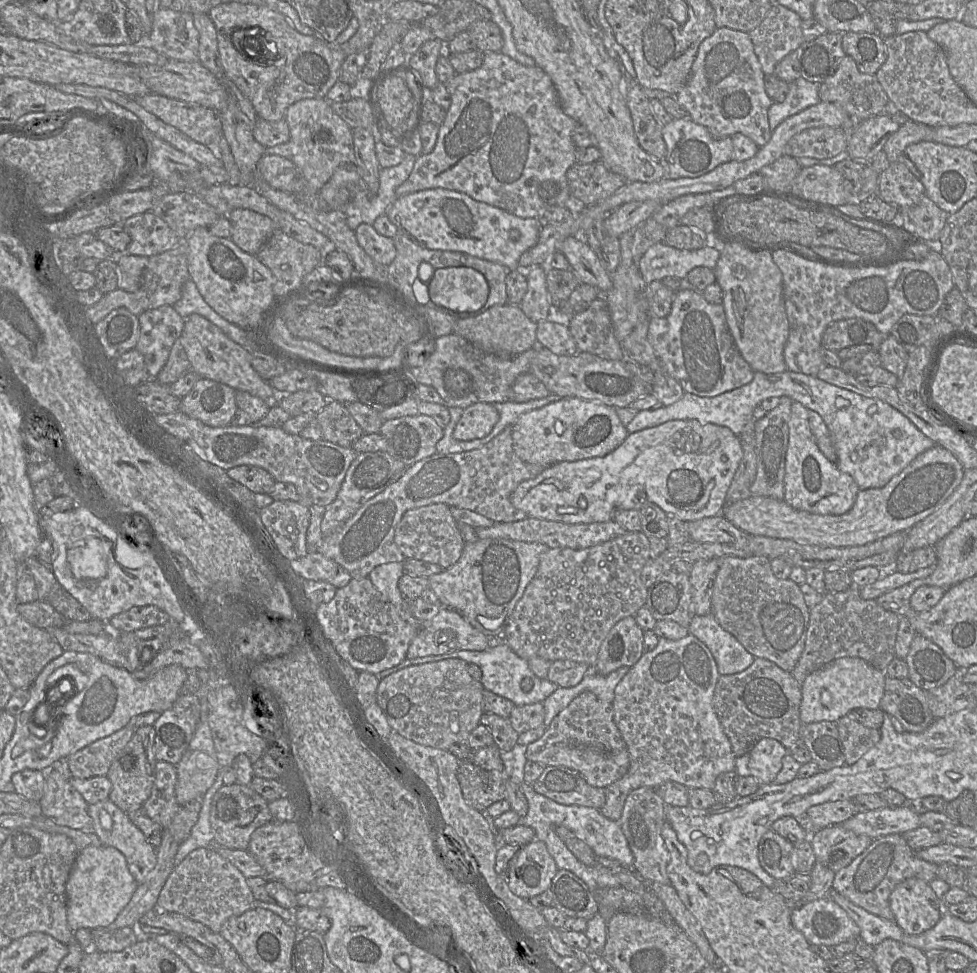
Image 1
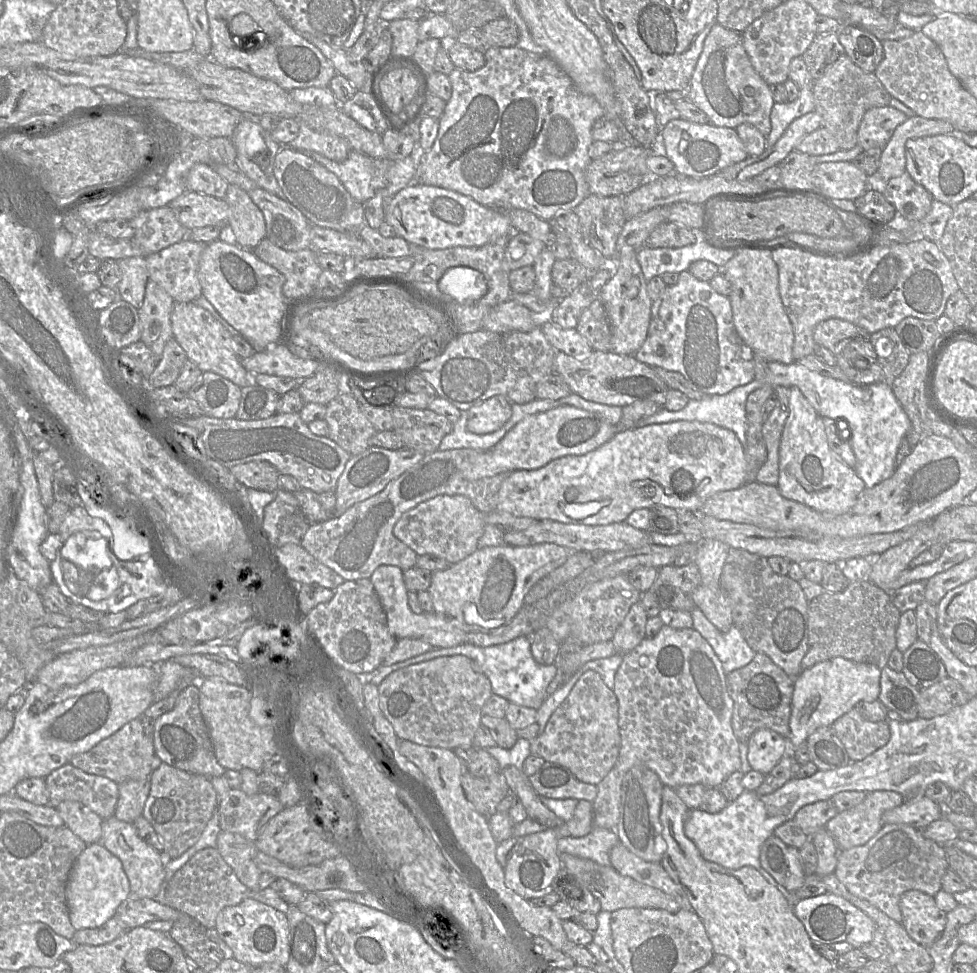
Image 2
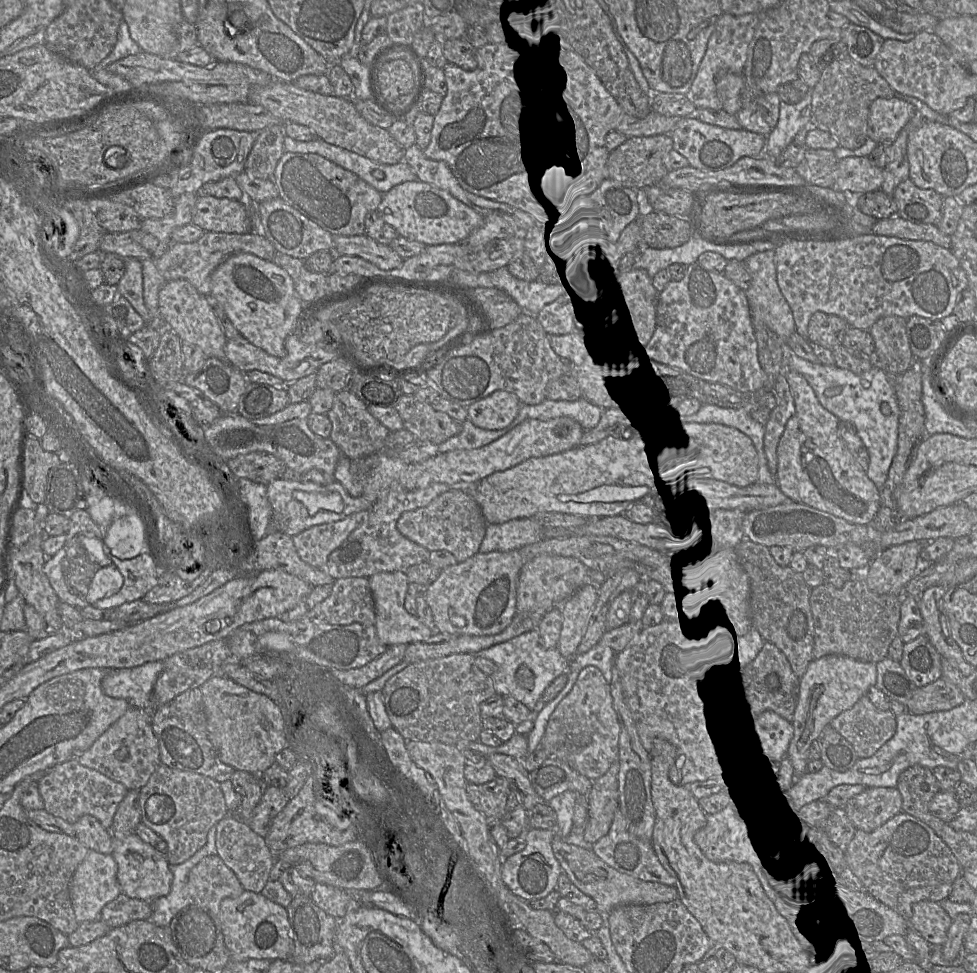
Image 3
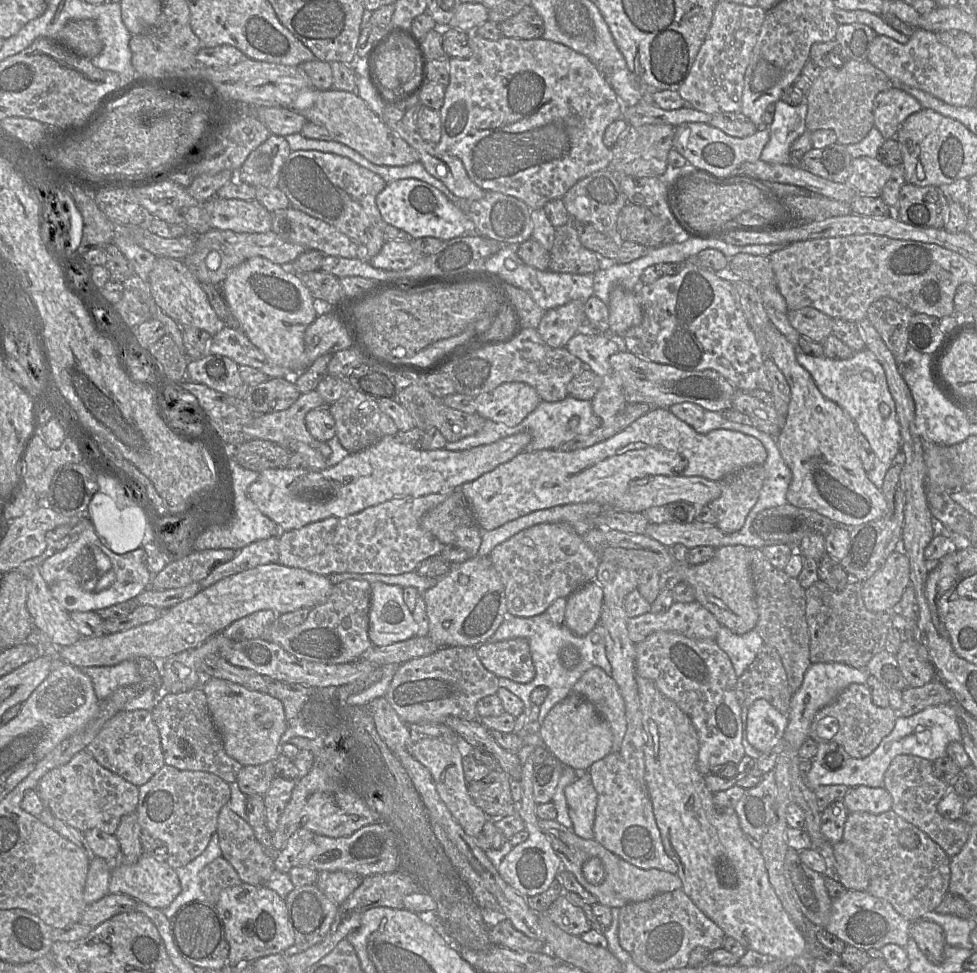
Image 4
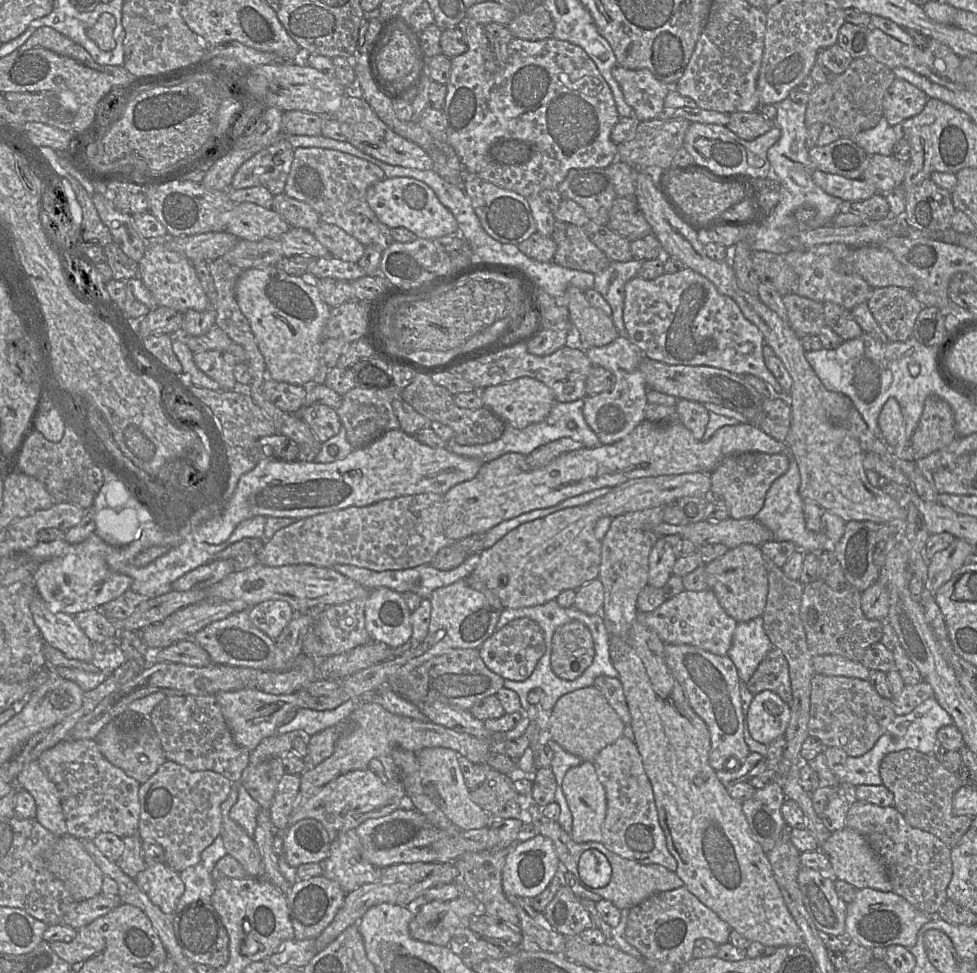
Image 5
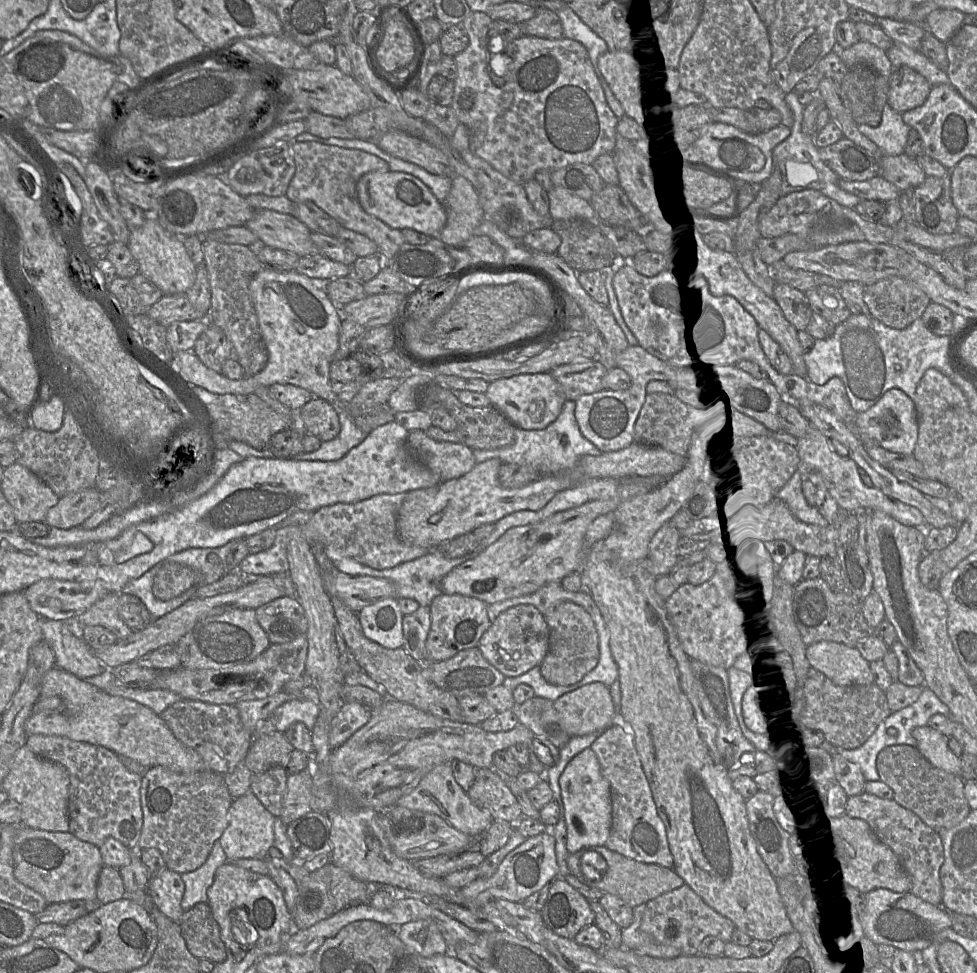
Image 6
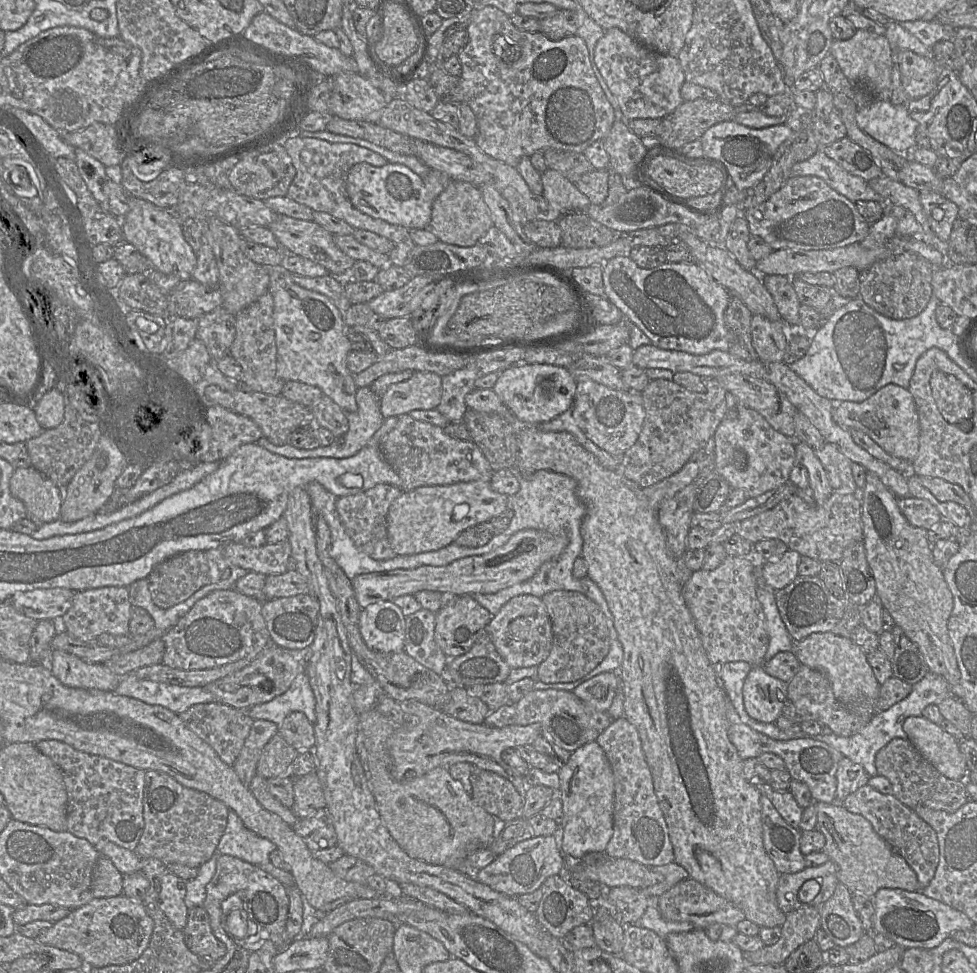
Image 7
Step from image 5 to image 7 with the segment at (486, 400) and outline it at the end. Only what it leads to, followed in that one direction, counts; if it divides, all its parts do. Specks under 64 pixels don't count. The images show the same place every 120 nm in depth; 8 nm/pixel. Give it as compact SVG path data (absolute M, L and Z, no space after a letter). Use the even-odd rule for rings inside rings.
M516 363L499 373L492 389L519 420L537 425L559 416L573 405L576 385L577 380L566 367Z

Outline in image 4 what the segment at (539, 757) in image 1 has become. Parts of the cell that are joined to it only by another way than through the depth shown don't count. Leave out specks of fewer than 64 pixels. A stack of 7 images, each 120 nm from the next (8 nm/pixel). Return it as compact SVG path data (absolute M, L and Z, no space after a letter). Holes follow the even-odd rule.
M592 667L575 683L572 694L589 701L607 721L613 735L612 752L619 752L626 733L627 720L624 699L614 679L602 668Z

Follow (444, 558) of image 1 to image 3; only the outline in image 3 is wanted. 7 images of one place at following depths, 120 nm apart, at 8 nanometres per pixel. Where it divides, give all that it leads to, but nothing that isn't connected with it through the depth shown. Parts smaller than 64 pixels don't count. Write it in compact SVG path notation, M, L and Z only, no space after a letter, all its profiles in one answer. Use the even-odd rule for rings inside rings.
M457 489L439 495L425 507L404 512L397 521L397 529L402 535L429 551L449 551L458 562L463 562L479 553L481 543L486 536L487 526L488 523L478 502L464 491Z

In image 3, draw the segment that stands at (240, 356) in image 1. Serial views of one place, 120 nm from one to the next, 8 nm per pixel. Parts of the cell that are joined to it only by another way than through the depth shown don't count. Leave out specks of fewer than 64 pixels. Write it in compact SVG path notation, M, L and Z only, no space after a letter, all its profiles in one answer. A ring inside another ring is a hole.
M187 280L166 281L159 291L158 306L167 327L178 335L182 343L197 345L207 357L226 360L225 344L228 339L216 318L210 297L201 294Z

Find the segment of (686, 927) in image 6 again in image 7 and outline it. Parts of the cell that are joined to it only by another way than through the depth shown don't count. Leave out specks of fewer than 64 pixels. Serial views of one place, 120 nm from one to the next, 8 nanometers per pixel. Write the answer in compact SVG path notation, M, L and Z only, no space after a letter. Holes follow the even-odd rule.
M691 877L680 881L662 894L658 899L658 907L665 920L689 922L697 929L706 929L716 923L736 927L745 919L745 914L740 908Z

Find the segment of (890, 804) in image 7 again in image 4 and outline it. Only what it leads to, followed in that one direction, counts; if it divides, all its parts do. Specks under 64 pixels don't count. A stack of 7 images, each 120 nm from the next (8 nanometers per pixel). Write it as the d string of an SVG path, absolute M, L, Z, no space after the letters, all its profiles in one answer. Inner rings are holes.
M892 809L881 814L849 813L844 826L843 841L854 847L866 865L869 877L867 892L889 902L897 913L910 922L934 911L948 892L951 857L926 833L904 820Z

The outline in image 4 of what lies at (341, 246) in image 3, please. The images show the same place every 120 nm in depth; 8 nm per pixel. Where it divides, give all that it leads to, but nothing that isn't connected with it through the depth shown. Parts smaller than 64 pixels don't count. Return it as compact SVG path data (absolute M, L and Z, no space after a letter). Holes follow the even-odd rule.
M387 240L380 252L370 260L378 269L388 271L406 270L416 264L423 254L412 246L411 240Z

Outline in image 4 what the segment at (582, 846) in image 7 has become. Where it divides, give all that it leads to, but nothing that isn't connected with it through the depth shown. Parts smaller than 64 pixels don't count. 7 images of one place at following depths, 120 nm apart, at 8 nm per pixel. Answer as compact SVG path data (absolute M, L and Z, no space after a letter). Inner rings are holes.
M588 772L579 777L565 790L573 832L583 839L594 839L594 821L598 795Z

